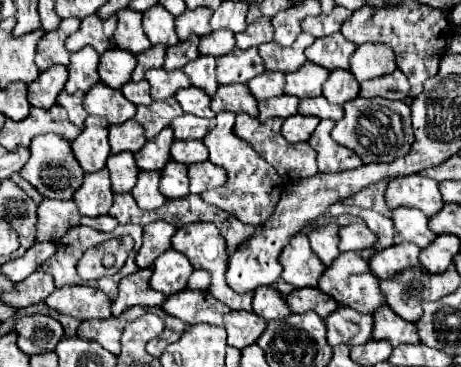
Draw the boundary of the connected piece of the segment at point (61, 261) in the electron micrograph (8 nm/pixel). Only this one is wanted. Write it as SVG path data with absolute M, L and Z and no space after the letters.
M78 226L72 228L62 240L58 240L58 252L46 260L42 264L42 270L54 276L54 284L56 288L62 288L66 284L84 284L84 280L78 276L76 272L76 262L78 258L88 250L94 248L96 244L114 238L114 236L122 236L128 234L130 226L118 226L114 232L104 234L98 230L92 230L88 226Z

